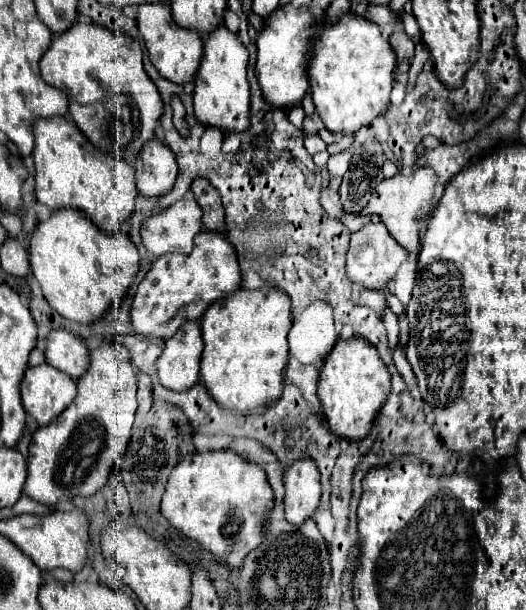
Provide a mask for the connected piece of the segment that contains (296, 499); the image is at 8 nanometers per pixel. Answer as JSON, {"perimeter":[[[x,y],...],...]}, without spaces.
{"perimeter":[[[299,460],[285,470],[285,516],[291,524],[301,526],[315,516],[321,500],[319,472],[313,460]]]}

